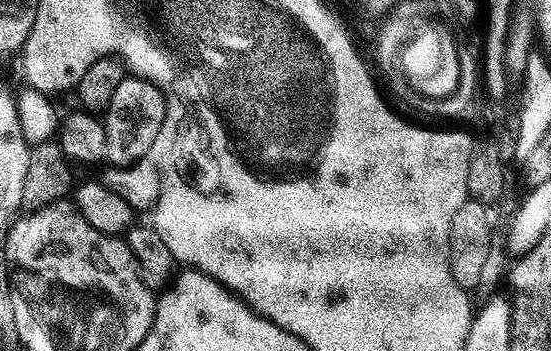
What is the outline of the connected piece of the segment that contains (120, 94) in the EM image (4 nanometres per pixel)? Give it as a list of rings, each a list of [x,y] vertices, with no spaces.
[[[126,78],[119,82],[115,98],[103,113],[103,123],[107,134],[105,155],[113,166],[128,166],[149,155],[161,123],[165,120],[165,95],[150,80]]]

